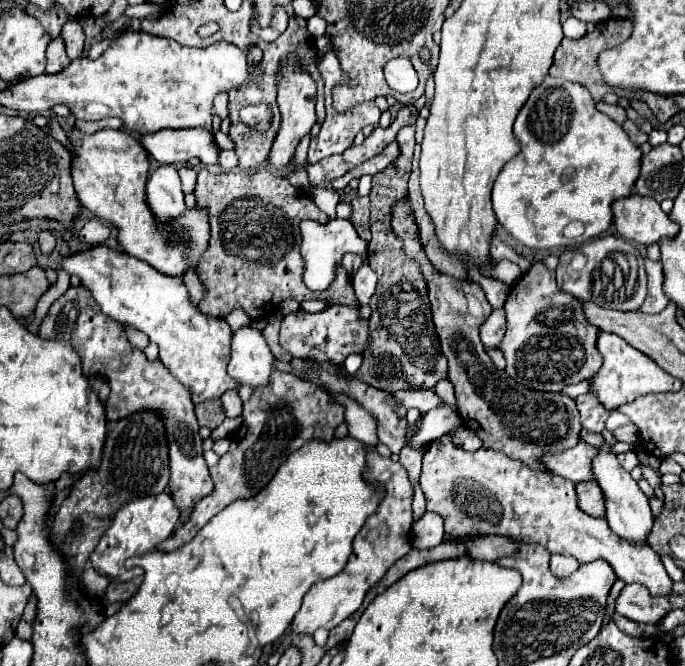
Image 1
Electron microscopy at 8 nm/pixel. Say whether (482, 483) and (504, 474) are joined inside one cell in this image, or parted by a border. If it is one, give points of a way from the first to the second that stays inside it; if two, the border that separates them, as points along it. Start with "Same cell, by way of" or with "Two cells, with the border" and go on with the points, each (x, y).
Same cell, by way of (497, 487)

